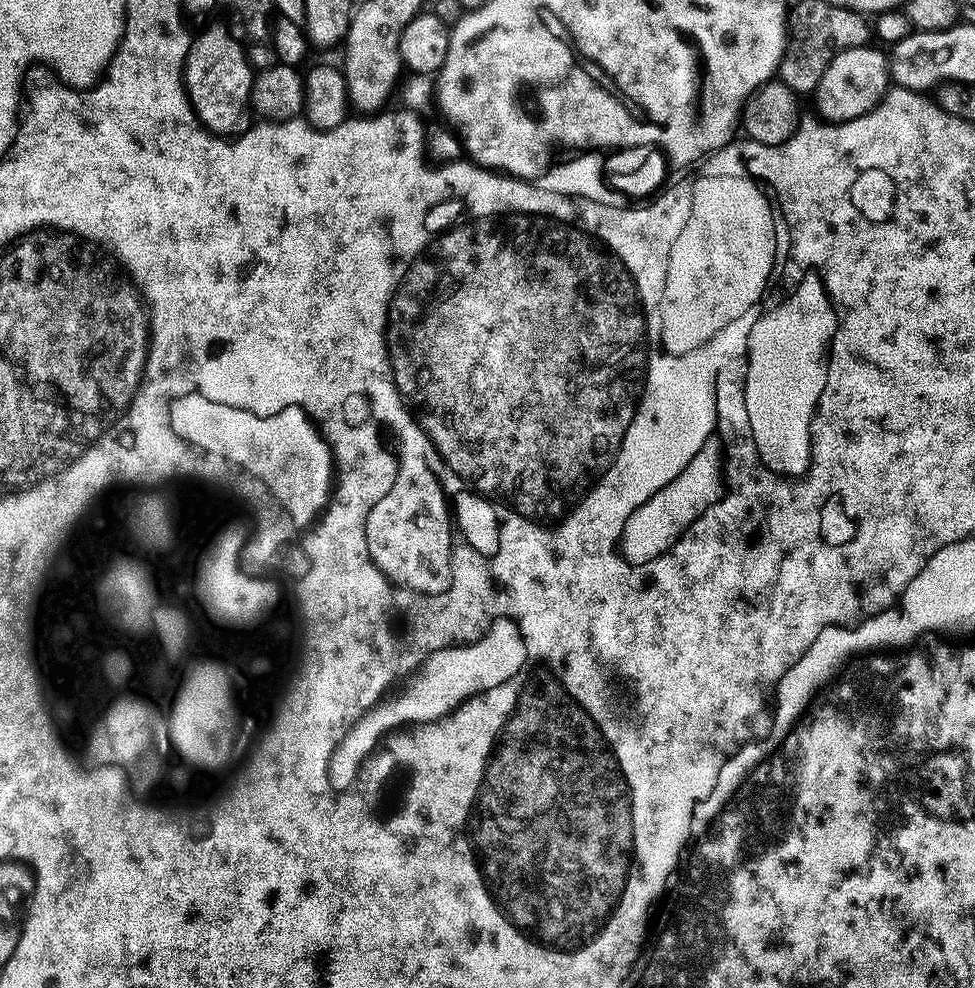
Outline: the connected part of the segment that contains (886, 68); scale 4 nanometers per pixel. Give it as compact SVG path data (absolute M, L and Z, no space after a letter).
M865 46L842 50L826 66L826 74L822 74L822 82L818 82L814 93L816 108L825 121L840 124L843 120L853 120L864 116L878 107L893 83L890 56L883 47Z

